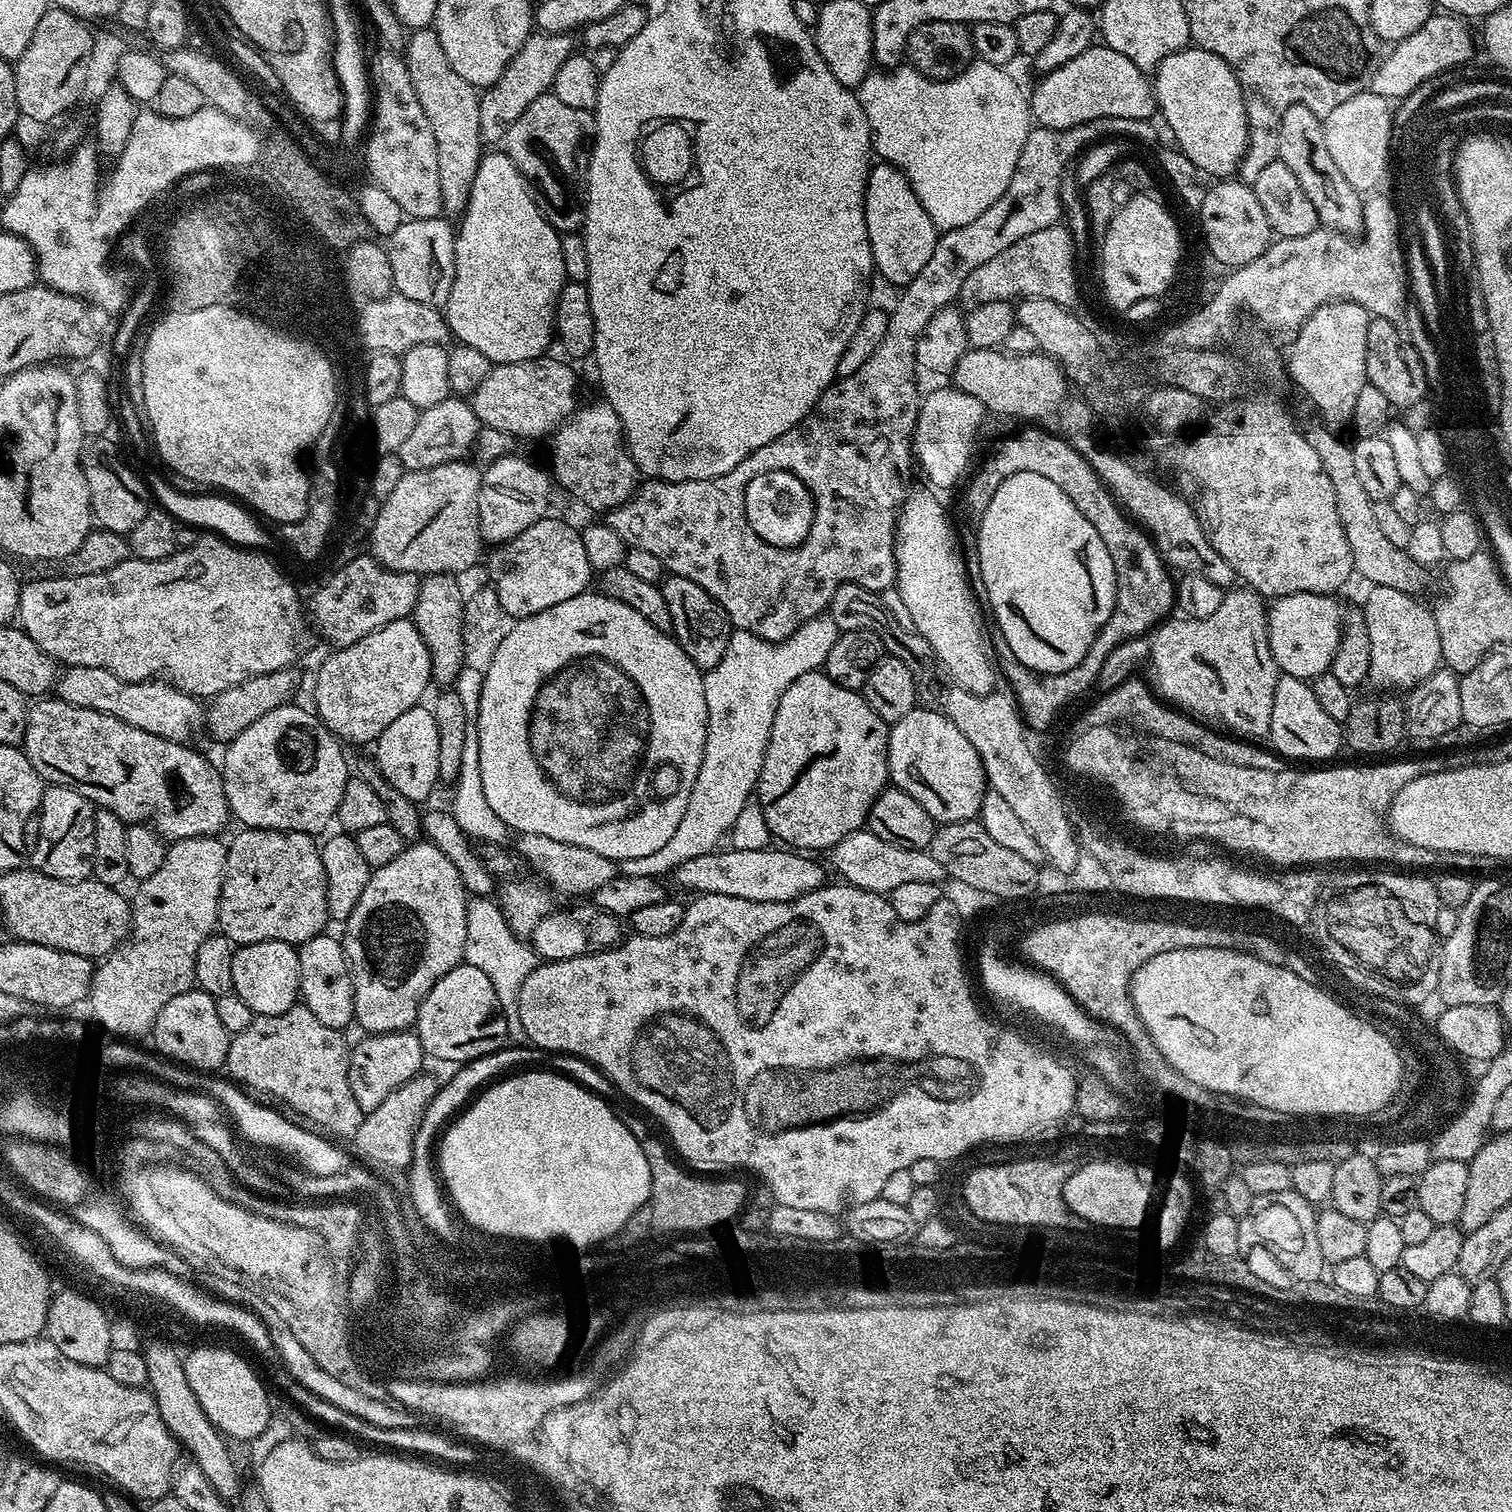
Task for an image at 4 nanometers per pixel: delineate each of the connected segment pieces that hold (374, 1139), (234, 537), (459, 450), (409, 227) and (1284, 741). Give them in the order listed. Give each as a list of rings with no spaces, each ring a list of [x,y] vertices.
[[[417,1074],[400,1088],[396,1088],[372,1112],[365,1115],[350,1139],[350,1152],[369,1171],[377,1174],[386,1172],[403,1173],[412,1160],[412,1136],[416,1125],[423,1117],[424,1109],[441,1088],[441,1081],[432,1076]]]
[[[158,474],[148,476],[146,480],[151,493],[159,500],[157,502],[161,509],[170,513],[179,523],[186,522],[200,530],[207,530],[225,539],[228,543],[248,550],[260,550],[266,548],[270,542],[269,534],[254,520],[251,511],[248,511],[241,503],[229,497],[208,493],[206,494],[184,494],[174,487],[166,484],[165,480]]]
[[[449,398],[438,402],[438,406],[423,409],[419,413],[414,430],[407,435],[406,442],[402,443],[398,451],[401,466],[407,471],[417,472],[449,464],[455,460],[464,460],[473,451],[475,438],[481,427],[480,420],[467,399]]]
[[[408,218],[397,223],[396,229],[387,237],[386,249],[392,271],[392,283],[399,295],[414,298],[414,302],[422,302],[423,304],[435,305],[437,302],[447,301],[448,292],[452,289],[452,275],[456,269],[456,237],[453,225],[451,228],[447,223],[451,224],[444,218],[434,220]]]
[[[1281,675],[1274,690],[1274,710],[1270,718],[1268,736],[1284,756],[1293,756],[1296,762],[1328,762],[1342,748],[1341,721],[1330,718],[1314,698],[1311,683],[1293,676]]]

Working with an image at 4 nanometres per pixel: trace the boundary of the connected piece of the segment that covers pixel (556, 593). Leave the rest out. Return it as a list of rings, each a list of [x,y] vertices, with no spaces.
[[[545,518],[540,520],[530,530],[522,530],[512,540],[507,540],[504,544],[491,549],[492,557],[486,561],[486,576],[490,581],[490,587],[500,603],[508,618],[523,618],[533,616],[550,606],[558,606],[558,602],[566,602],[566,598],[581,596],[589,591],[591,582],[594,580],[594,571],[590,566],[590,561],[586,558],[585,547],[582,546],[580,532],[570,525],[563,524],[560,520]]]

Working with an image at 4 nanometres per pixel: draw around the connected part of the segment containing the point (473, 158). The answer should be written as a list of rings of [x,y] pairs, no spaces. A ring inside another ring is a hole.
[[[435,27],[418,28],[411,33],[408,45],[402,48],[406,62],[406,70],[410,70],[410,82],[414,82],[414,90],[418,94],[418,102],[422,102],[422,110],[428,119],[430,134],[434,138],[434,146],[438,154],[438,190],[440,191],[440,207],[448,218],[463,217],[468,209],[468,199],[474,178],[478,174],[478,166],[485,151],[486,143],[479,130],[479,100],[481,93],[466,78],[460,77],[450,66],[446,58],[446,50],[442,50],[442,42],[438,42]]]

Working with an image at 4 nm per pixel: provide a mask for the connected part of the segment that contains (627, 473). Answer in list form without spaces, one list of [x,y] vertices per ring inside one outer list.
[[[597,398],[593,404],[581,403],[575,412],[571,412],[568,419],[552,433],[548,444],[548,460],[552,463],[550,476],[556,480],[577,500],[585,504],[592,512],[608,513],[622,502],[632,497],[638,487],[638,466],[632,461],[631,451],[626,447],[624,427],[618,414],[603,399]]]

